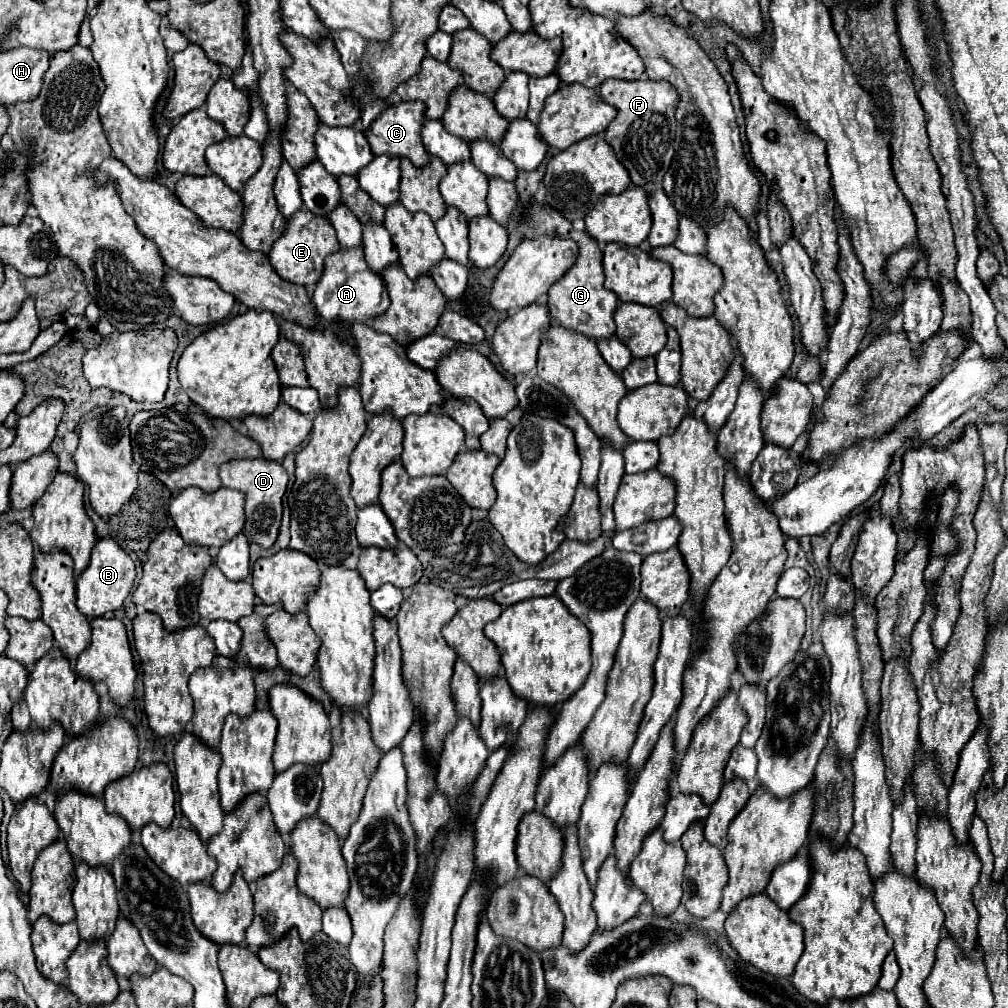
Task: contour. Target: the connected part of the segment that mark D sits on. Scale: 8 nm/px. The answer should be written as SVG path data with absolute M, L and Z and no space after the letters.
M249 459L249 461L229 461L221 465L221 483L223 487L237 489L245 493L245 527L243 531L249 533L249 539L263 549L269 549L279 535L281 525L281 499L287 489L287 471L277 461L267 459Z

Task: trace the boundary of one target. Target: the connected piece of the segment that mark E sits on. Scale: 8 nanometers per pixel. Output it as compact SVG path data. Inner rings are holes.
M301 209L297 211L297 215L293 215L293 219L287 219L285 233L273 243L267 257L273 269L277 271L277 275L281 275L281 279L297 285L315 285L317 279L321 277L325 257L335 253L337 249L339 249L339 243L331 223L325 217Z

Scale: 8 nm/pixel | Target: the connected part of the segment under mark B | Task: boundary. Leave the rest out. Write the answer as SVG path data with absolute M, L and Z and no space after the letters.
M103 537L101 541L95 543L89 565L77 577L77 607L79 607L79 611L89 619L113 615L113 611L119 609L123 605L125 597L131 593L133 581L135 581L133 559L117 545L115 539Z

